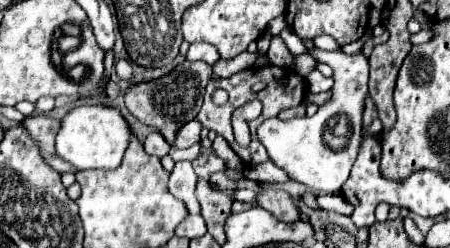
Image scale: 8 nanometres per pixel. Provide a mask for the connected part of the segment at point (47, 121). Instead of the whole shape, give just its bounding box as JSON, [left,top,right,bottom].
[23,115,75,173]

